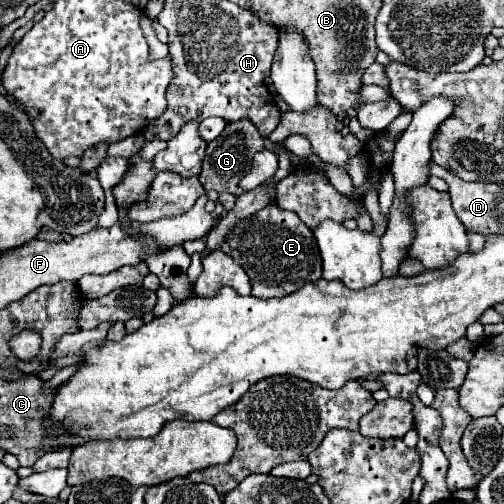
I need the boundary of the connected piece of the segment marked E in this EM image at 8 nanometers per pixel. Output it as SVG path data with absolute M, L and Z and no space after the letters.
M266 205L256 215L240 219L220 249L246 271L254 297L284 297L322 275L322 259L312 231L292 211L278 207Z

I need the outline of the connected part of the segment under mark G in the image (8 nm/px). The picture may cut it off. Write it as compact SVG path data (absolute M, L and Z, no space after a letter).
M234 121L228 123L226 129L218 139L208 143L206 157L204 157L204 169L200 173L200 183L206 191L228 191L232 195L238 195L238 183L248 173L248 167L252 165L252 159L256 153L264 149L264 137L258 133L258 129L248 121Z

